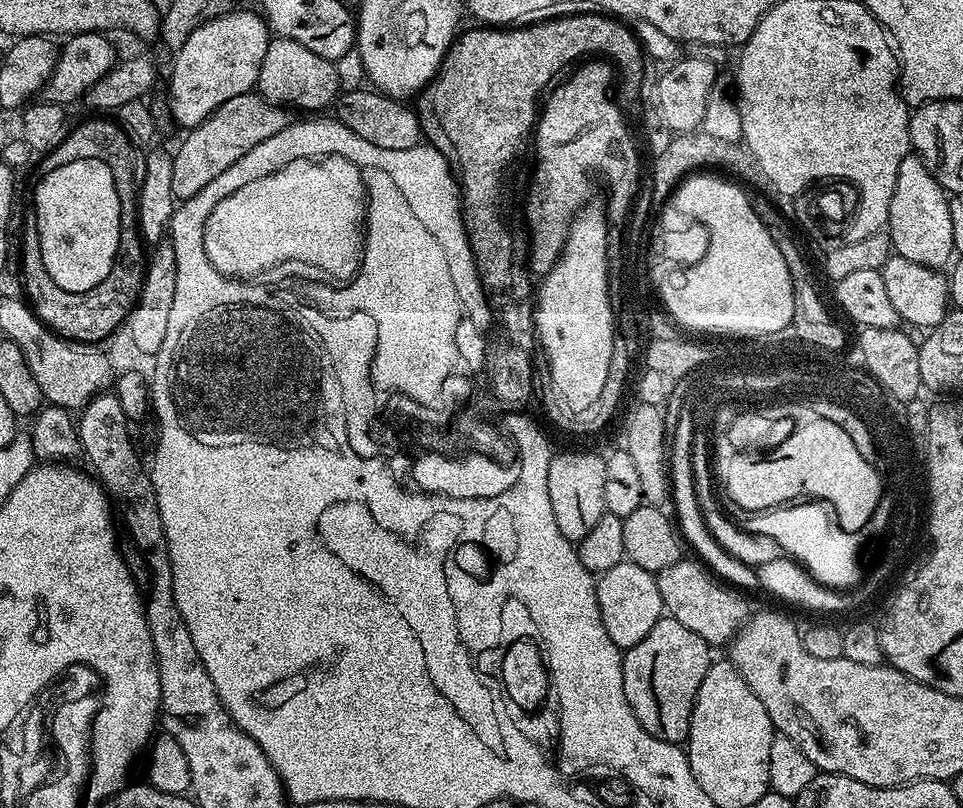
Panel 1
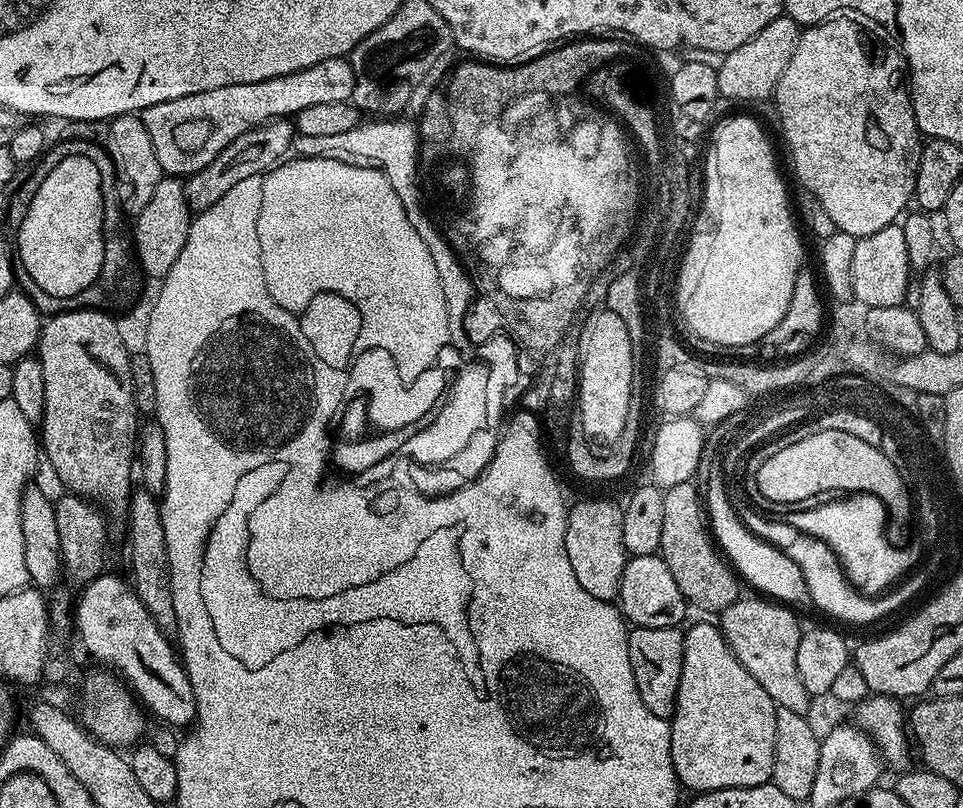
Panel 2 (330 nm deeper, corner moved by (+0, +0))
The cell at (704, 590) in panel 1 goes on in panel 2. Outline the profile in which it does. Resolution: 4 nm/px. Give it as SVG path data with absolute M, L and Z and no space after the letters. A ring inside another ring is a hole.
M771 598L760 600L735 600L726 611L719 613L718 627L726 638L734 658L746 666L746 670L766 694L770 694L772 703L777 708L794 710L794 714L808 716L808 707L814 704L813 697L808 695L802 678L798 678L798 642L802 625L791 607Z

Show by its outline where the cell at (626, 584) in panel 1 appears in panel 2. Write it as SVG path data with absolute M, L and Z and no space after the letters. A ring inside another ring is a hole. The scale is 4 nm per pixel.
M659 554L655 556L629 556L622 570L622 586L618 607L627 623L637 628L675 628L683 625L684 615L690 612L670 566Z

